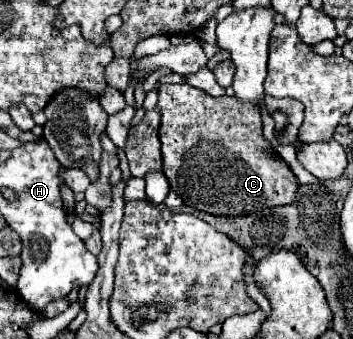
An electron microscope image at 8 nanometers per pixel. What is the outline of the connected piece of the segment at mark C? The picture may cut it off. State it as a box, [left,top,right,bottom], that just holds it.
[157,83,299,215]

